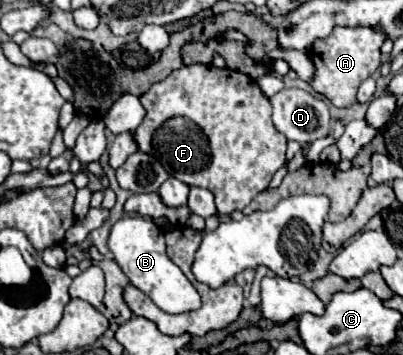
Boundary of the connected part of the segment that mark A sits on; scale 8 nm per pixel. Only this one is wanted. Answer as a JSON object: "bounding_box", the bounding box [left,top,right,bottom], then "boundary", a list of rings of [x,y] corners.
{"bounding_box":[308,27,384,107],"boundary":[[[334,27],[334,31],[326,39],[314,41],[308,49],[308,55],[316,67],[312,87],[320,95],[332,101],[336,107],[350,107],[356,103],[356,91],[364,79],[368,79],[380,67],[380,45],[384,43],[384,35],[370,27]]]}

